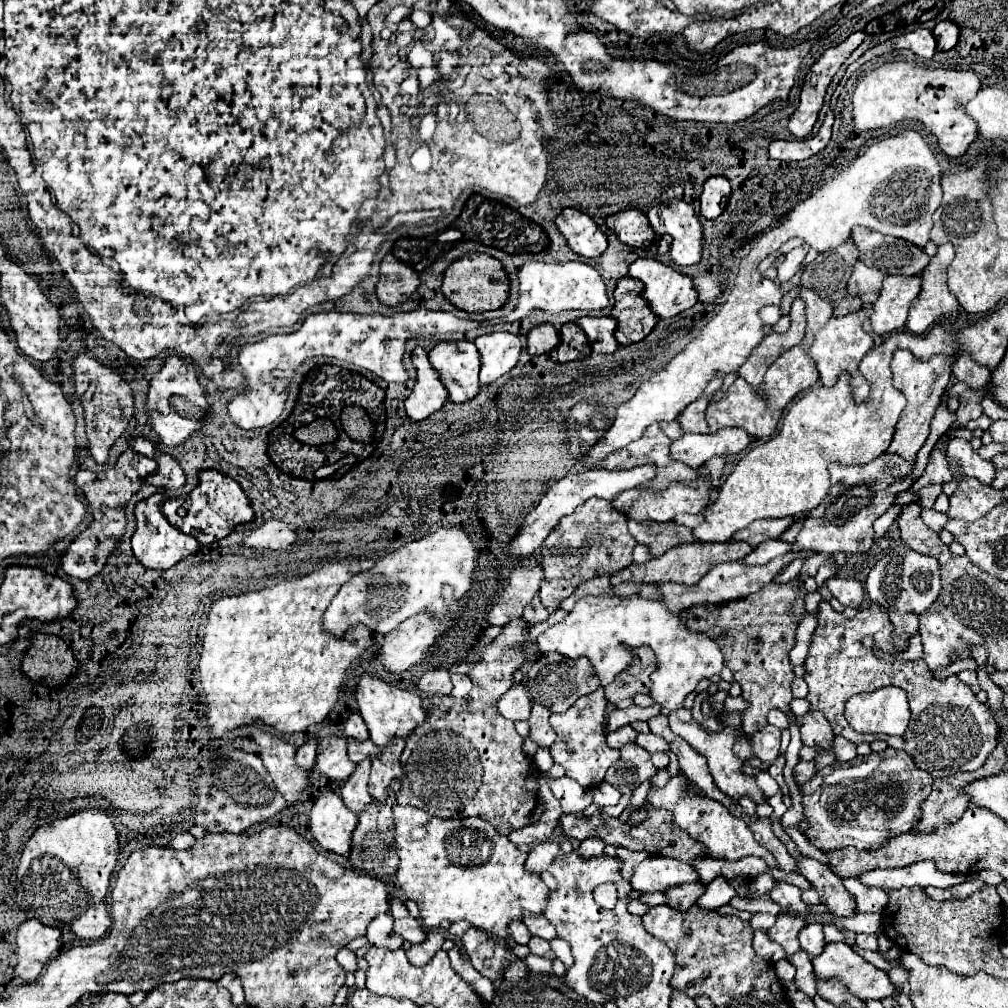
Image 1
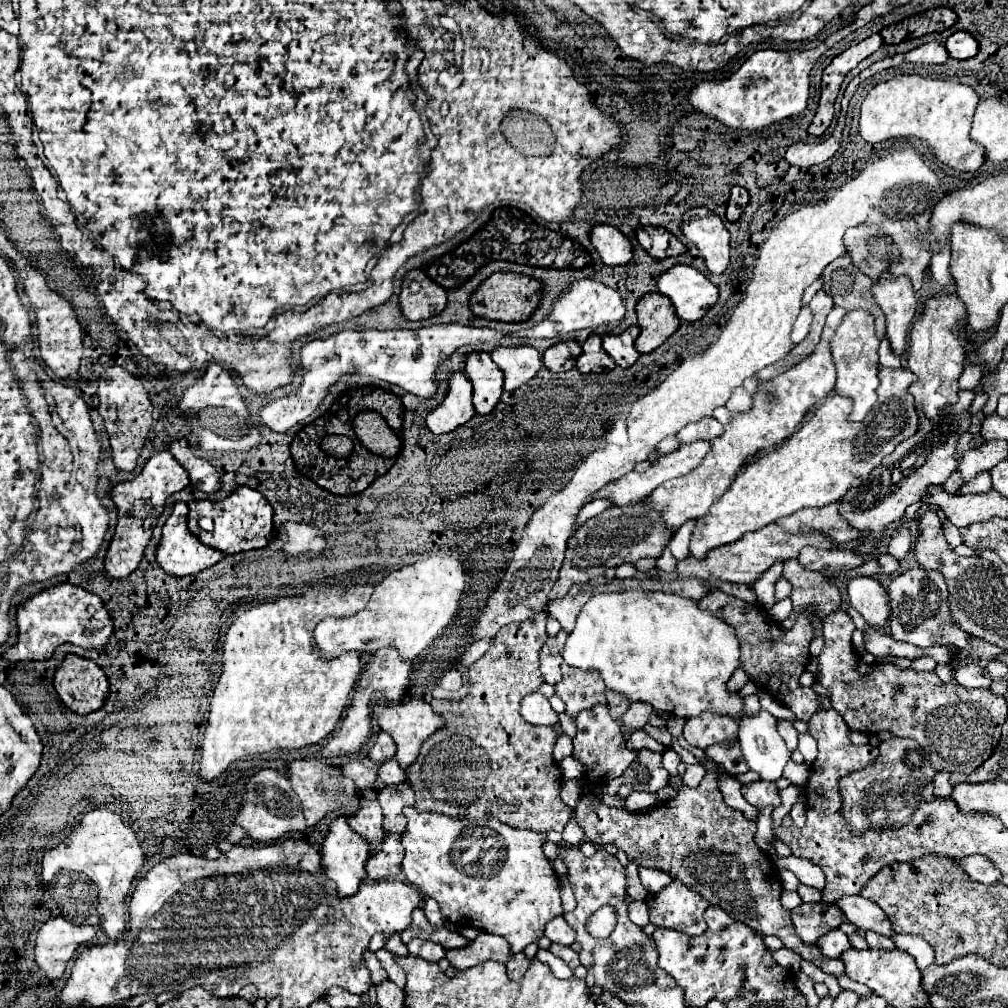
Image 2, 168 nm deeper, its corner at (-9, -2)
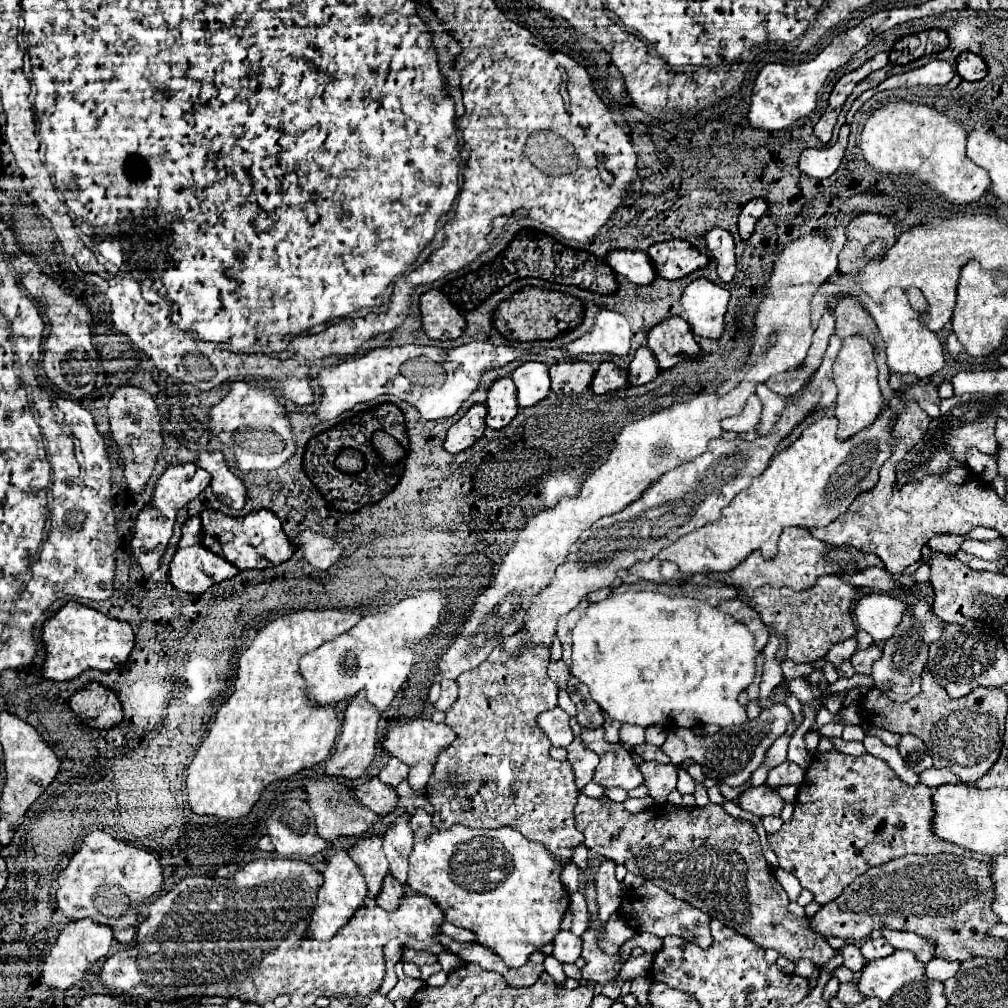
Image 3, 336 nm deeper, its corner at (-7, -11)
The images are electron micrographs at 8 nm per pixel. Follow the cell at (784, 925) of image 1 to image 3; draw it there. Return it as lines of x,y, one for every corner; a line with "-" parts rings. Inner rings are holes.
932,854
932,856
904,856
896,858
884,866
872,868
864,872
846,888
838,900
822,906
814,916
810,916
810,928
820,934
822,938
844,938
844,940
862,940
872,930
882,926
894,930
914,932
920,938
934,944
934,956
950,960
950,962
964,962
974,956
984,958
1004,958
1006,956
1006,942
1000,938
992,938
988,932
994,924
998,924
998,916
992,912
992,880
988,876
990,862
978,862
972,858
960,858
954,854

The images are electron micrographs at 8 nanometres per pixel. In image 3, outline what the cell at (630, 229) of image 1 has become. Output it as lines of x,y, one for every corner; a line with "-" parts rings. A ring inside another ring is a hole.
682,240
660,242
650,246
646,252
654,264
656,274
666,280
684,278
686,274
704,268
708,264
706,254
700,254
694,246

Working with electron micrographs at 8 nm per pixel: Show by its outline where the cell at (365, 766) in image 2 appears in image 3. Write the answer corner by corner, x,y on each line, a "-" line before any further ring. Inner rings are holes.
376,776
370,778
368,782
356,786
354,794
358,796
358,800
362,800
362,804
366,804
370,810
374,810
380,816
392,812
398,804
396,790
386,786
384,782
380,782

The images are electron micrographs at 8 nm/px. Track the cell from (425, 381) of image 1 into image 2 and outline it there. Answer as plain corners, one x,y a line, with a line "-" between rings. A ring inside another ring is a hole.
454,373
444,403
426,417
426,423
434,435
442,435
464,425
474,415
476,409
472,407
472,383
462,373

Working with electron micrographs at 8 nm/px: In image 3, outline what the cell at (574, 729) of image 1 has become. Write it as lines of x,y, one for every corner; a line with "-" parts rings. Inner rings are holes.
582,728
580,734
584,746
600,756
600,764
594,770
594,782
602,788
624,788
632,790
642,784
642,774
632,760
630,750
622,742
610,744
604,738
604,728

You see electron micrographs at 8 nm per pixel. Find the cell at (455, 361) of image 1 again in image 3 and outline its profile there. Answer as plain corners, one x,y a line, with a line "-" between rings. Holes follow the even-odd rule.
498,378
488,388
486,398
486,426
504,428
518,412
518,402
514,400
514,382
510,378

